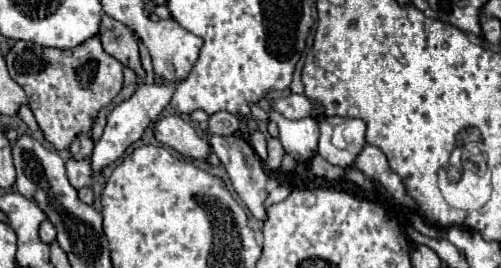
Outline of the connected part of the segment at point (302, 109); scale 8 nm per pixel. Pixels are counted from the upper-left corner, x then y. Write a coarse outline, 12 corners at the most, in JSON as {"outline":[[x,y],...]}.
{"outline":[[292,94],[272,104],[288,120],[310,116],[308,98]]}

